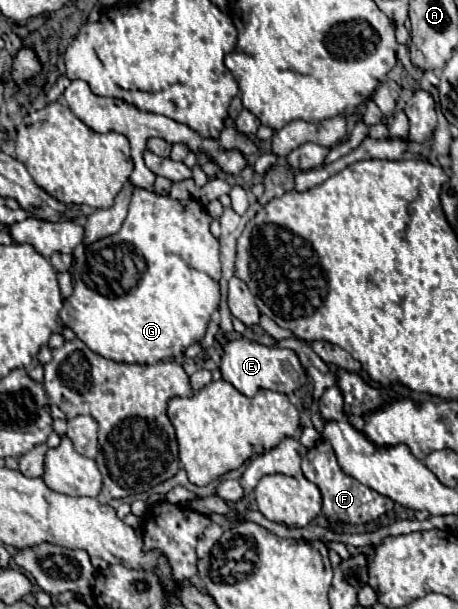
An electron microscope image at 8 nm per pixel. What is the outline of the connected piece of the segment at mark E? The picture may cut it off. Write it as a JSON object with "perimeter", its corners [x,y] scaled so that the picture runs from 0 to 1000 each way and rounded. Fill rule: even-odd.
{"perimeter":[[[511,557],[511,560],[493,563],[485,593],[480,593],[480,612],[485,612],[489,626],[507,629],[537,652],[555,652],[563,645],[563,639],[572,639],[572,635],[629,649],[629,645],[642,645],[651,635],[659,635],[668,626],[668,609],[655,599],[642,576],[568,567],[568,563],[541,560],[541,557]]]}

